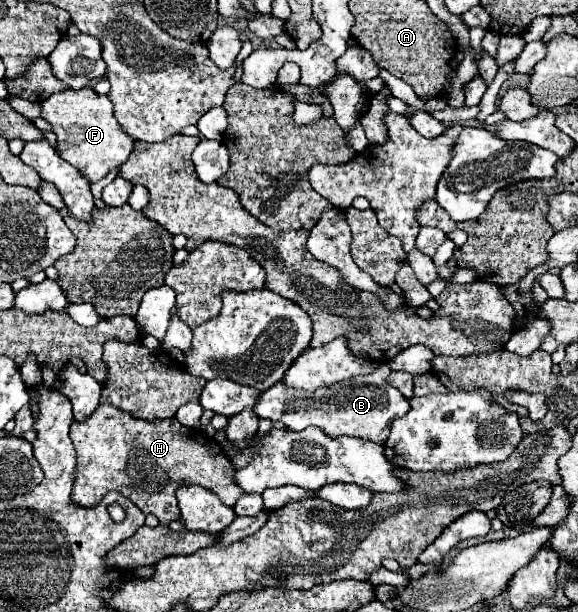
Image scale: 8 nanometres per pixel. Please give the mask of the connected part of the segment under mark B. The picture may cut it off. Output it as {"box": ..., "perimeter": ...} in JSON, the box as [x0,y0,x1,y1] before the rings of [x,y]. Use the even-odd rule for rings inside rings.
{"box":[253,366,411,444],"perimeter":[[[381,366],[373,374],[351,378],[349,382],[339,382],[321,390],[315,390],[313,394],[305,394],[303,390],[287,388],[283,382],[277,382],[269,390],[263,390],[257,398],[253,410],[259,418],[269,418],[273,422],[285,424],[289,430],[305,430],[307,426],[321,428],[327,436],[353,436],[371,440],[377,444],[383,444],[389,436],[389,424],[403,416],[411,406],[409,400],[403,398],[399,390],[385,384],[381,376],[387,376],[389,368]]]}

